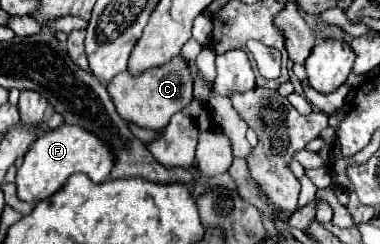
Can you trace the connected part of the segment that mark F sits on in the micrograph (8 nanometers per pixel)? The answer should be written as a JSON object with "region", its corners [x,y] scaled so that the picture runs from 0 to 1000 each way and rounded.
{"region":[[[158,512],[142,537],[121,537],[79,594],[74,627],[63,635],[63,668],[47,684],[42,799],[53,824],[105,832],[111,816],[142,799],[195,709],[221,709],[247,750],[268,750],[289,717],[295,652],[300,635],[289,611],[279,611],[279,594],[268,594],[247,545],[226,545],[221,529],[184,512]]]}

